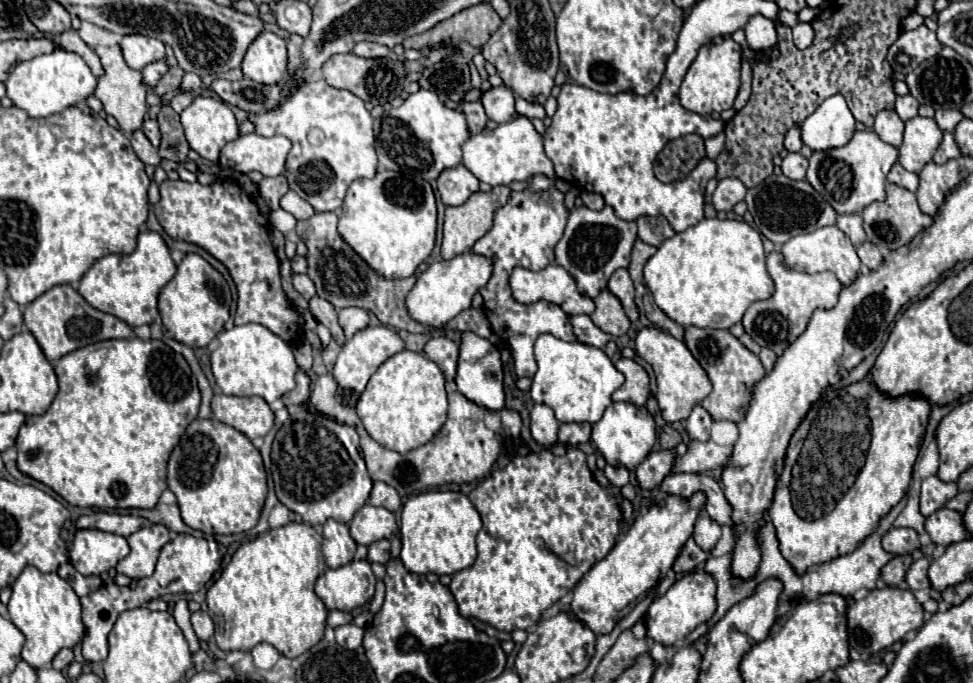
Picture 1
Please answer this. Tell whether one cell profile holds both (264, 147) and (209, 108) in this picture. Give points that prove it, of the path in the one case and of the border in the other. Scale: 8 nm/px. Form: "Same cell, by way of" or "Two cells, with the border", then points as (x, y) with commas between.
Two cells, with the border (241, 135), (233, 142), (228, 142), (220, 156), (220, 164), (223, 167), (234, 168), (234, 170), (241, 172), (241, 175)

